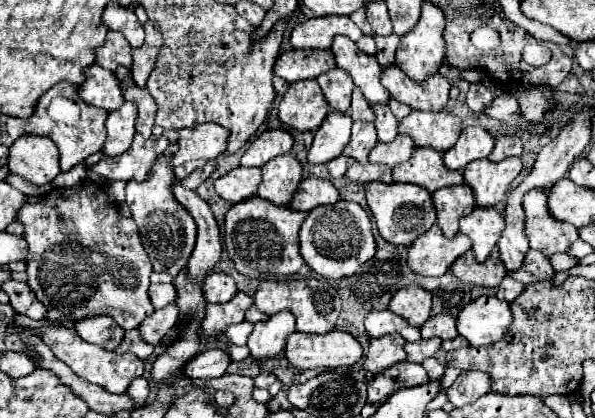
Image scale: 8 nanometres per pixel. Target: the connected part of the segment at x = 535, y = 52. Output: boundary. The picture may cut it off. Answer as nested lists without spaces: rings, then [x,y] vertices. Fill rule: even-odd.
[[[529,45],[529,47],[523,49],[523,59],[525,59],[525,63],[539,67],[551,60],[551,51],[545,45],[541,45],[541,47]]]

